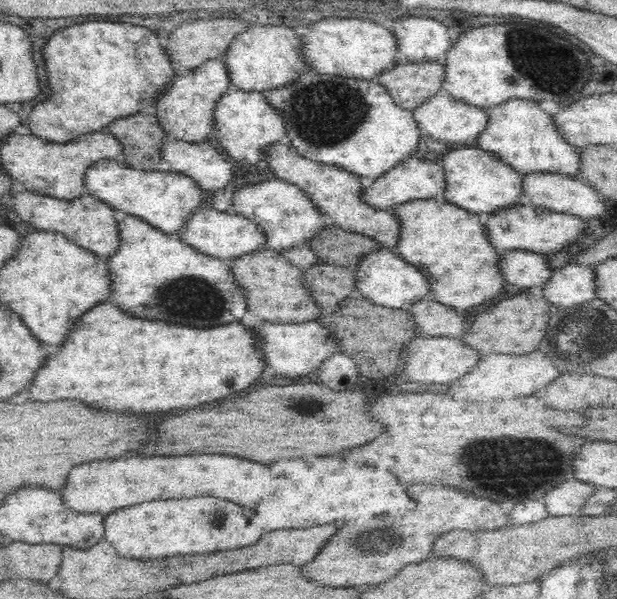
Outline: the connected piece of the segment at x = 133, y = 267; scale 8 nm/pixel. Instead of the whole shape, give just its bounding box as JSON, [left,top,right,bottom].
[107,215,248,328]

